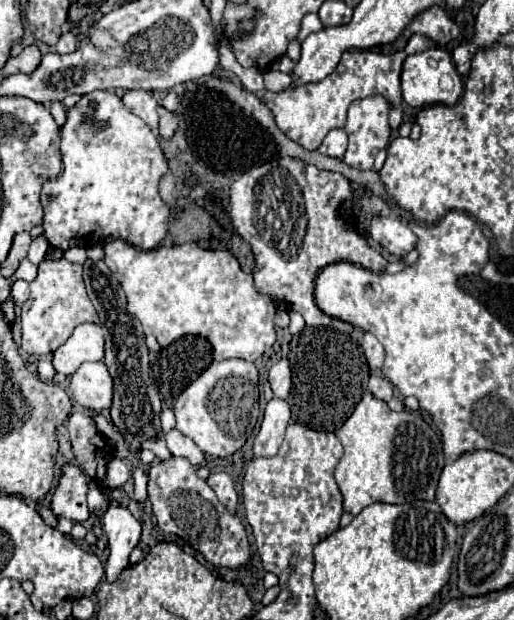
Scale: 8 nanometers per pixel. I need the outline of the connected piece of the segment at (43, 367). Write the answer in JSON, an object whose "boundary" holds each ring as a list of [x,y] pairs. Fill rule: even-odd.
{"boundary":[[[41,359],[37,367],[39,367],[39,377],[41,377],[41,379],[45,379],[45,381],[53,381],[53,377],[55,377],[57,371],[55,371],[51,359]]]}

